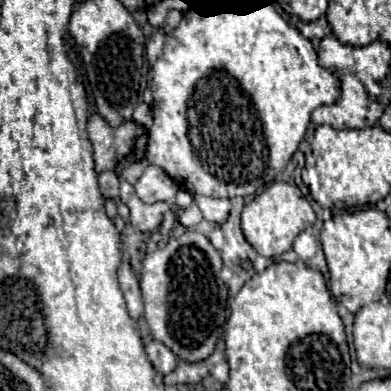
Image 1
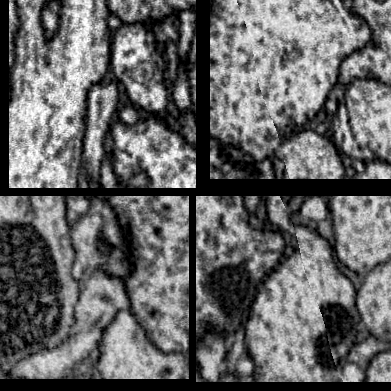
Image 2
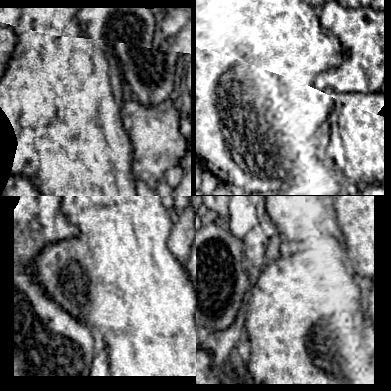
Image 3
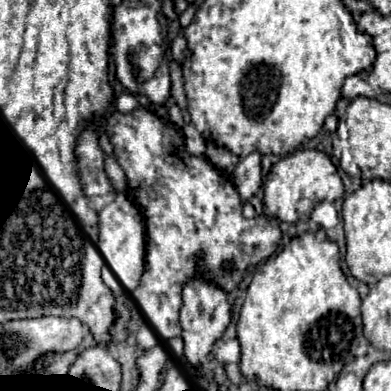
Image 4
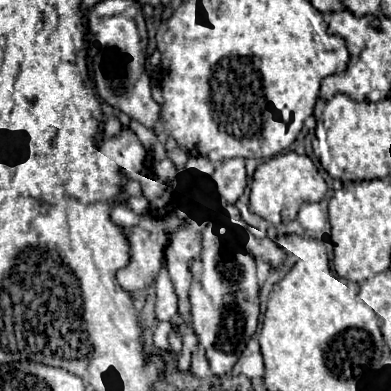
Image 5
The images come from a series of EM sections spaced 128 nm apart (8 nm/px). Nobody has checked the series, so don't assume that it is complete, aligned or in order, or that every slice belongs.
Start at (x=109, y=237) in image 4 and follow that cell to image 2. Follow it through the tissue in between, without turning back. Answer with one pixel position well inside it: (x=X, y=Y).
(x=101, y=298)

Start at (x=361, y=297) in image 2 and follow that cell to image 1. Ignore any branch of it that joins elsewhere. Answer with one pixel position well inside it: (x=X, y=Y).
(x=383, y=339)

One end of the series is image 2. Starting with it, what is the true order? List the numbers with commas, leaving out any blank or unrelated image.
2, 4, 5, 1, 3

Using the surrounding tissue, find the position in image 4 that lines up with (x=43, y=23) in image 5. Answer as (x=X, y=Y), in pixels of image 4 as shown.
(x=70, y=8)

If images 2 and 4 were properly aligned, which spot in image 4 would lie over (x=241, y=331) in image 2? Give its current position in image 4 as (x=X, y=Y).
(x=230, y=319)

